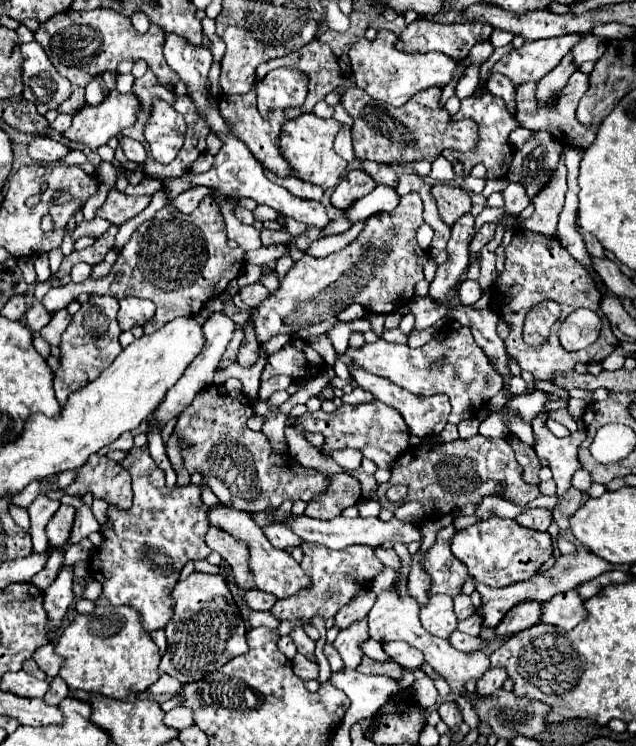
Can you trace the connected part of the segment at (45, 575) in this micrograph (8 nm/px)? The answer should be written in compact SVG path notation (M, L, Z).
M60 553L58 555L58 559L54 559L54 561L50 561L40 573L36 573L32 579L30 579L30 583L32 585L36 585L40 591L44 591L54 579L56 579L56 571L58 571L58 567L62 565L62 559L64 559L64 555Z

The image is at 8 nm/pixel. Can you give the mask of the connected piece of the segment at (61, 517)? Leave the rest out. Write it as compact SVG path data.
M60 505L60 509L54 513L50 523L46 525L46 535L48 535L50 545L54 545L54 547L64 545L66 539L70 537L72 523L74 523L74 507Z

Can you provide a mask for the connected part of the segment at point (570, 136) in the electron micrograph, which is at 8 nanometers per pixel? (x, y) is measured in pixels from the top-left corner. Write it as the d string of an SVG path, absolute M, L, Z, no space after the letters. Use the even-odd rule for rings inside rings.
M576 71L568 85L564 87L564 91L560 93L558 97L558 103L554 107L538 107L536 105L536 93L534 93L534 87L536 83L524 83L516 89L516 117L518 117L518 123L520 127L528 127L528 129L546 129L554 135L554 139L558 139L562 145L570 145L570 147L580 147L580 149L586 149L592 145L592 141L596 139L596 131L598 127L584 127L576 121L576 107L578 107L578 101L580 97L584 95L586 91L586 75Z

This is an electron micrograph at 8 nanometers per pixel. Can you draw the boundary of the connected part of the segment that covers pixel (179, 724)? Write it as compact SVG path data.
M176 707L176 709L170 709L166 715L164 715L164 723L172 729L184 729L184 727L190 727L194 725L194 719L192 719L192 709L186 709L186 707Z

